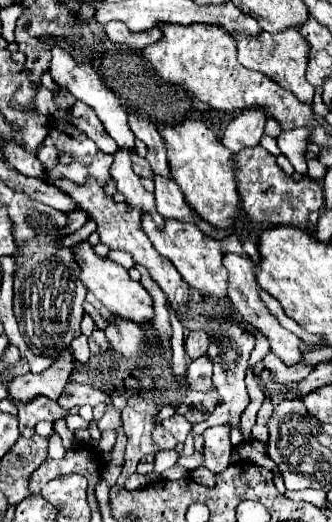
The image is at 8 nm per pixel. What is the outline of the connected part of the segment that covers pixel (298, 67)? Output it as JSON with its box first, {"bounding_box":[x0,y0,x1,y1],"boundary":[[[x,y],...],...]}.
{"bounding_box":[234,30,314,104],"boundary":[[[298,30],[280,32],[278,36],[270,36],[262,32],[258,38],[248,38],[244,34],[234,34],[238,42],[238,60],[242,66],[250,70],[264,72],[268,78],[272,78],[276,84],[280,84],[284,90],[292,92],[300,102],[312,104],[314,98],[314,86],[306,80],[306,68],[308,68],[308,56],[310,56],[310,44],[300,36]]]}

